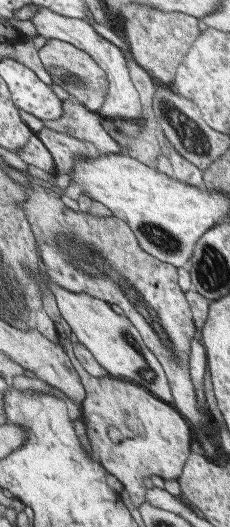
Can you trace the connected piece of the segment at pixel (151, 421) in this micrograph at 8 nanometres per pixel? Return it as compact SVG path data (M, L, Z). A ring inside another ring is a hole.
M79 367L79 375L87 390L87 398L81 403L81 408L92 449L91 456L98 458L109 473L124 485L124 489L131 495L132 503L139 507L147 501L148 487L144 485L146 477L160 476L165 480L178 480L183 475L193 452L191 425L174 405L161 400L140 385L110 375L104 378L93 377L83 367ZM132 411L146 415L144 433L132 431L132 425L126 425L130 419L138 419L138 415L130 415ZM110 427L122 433L124 438L119 443L110 439Z

